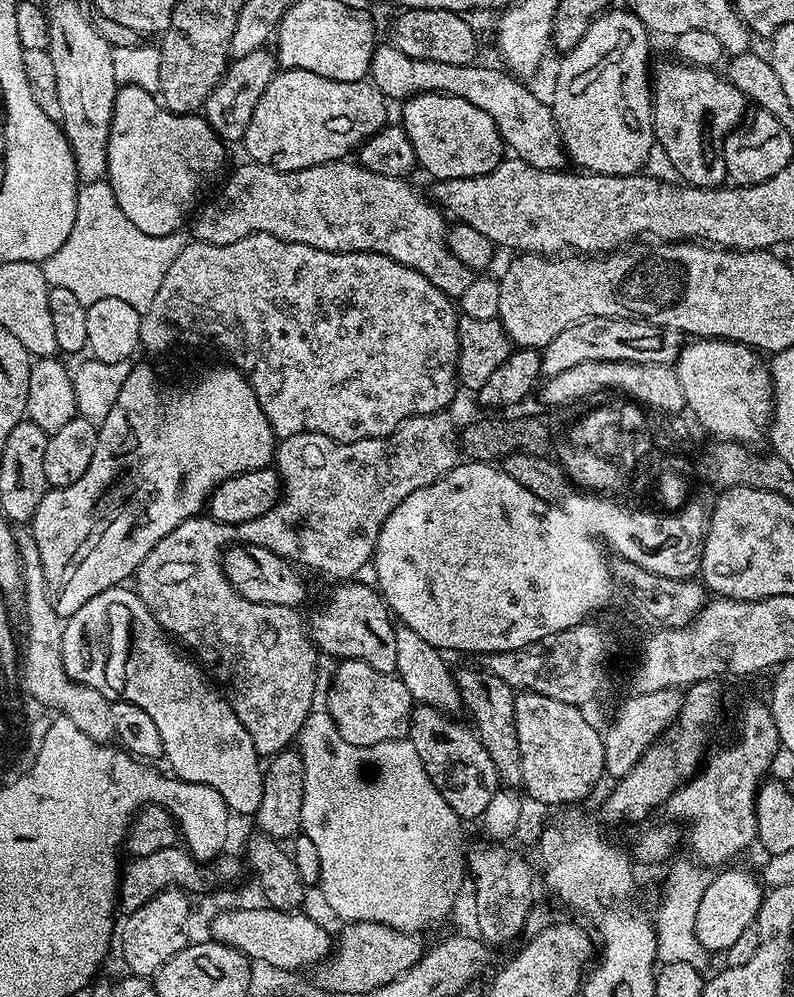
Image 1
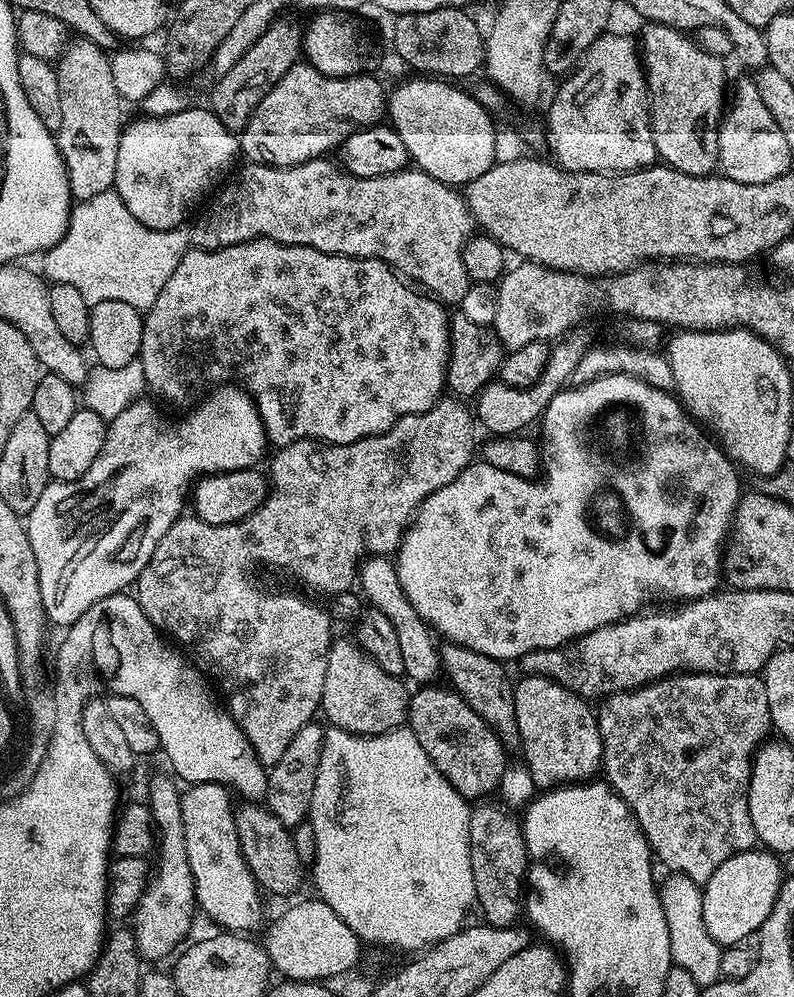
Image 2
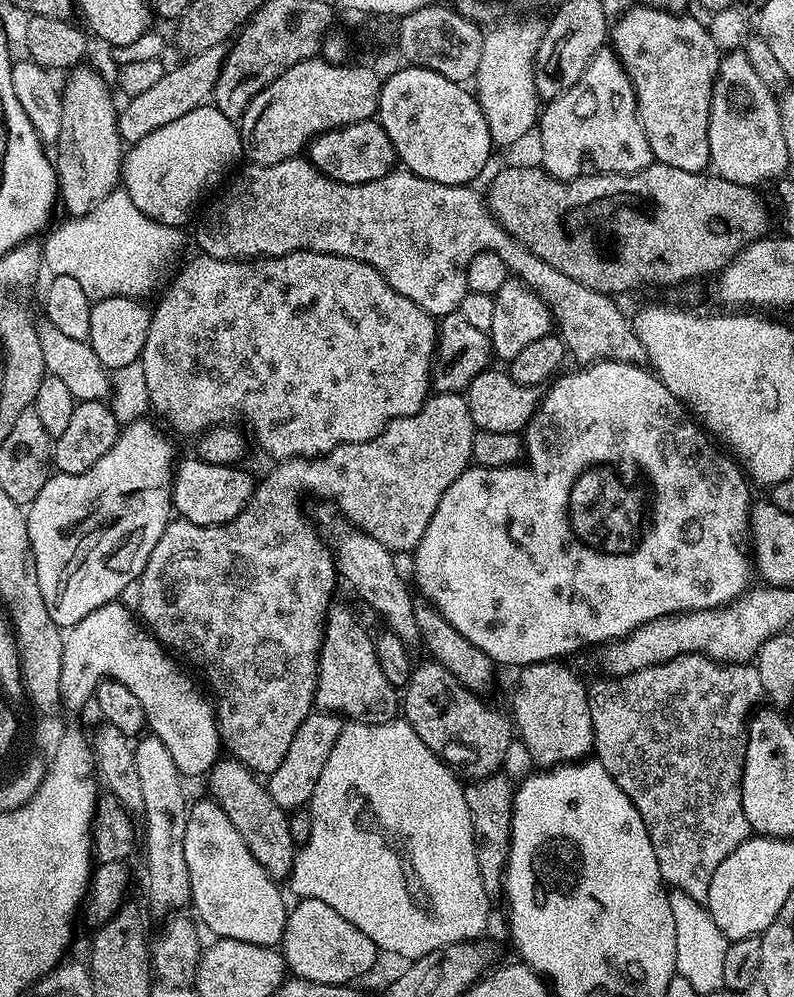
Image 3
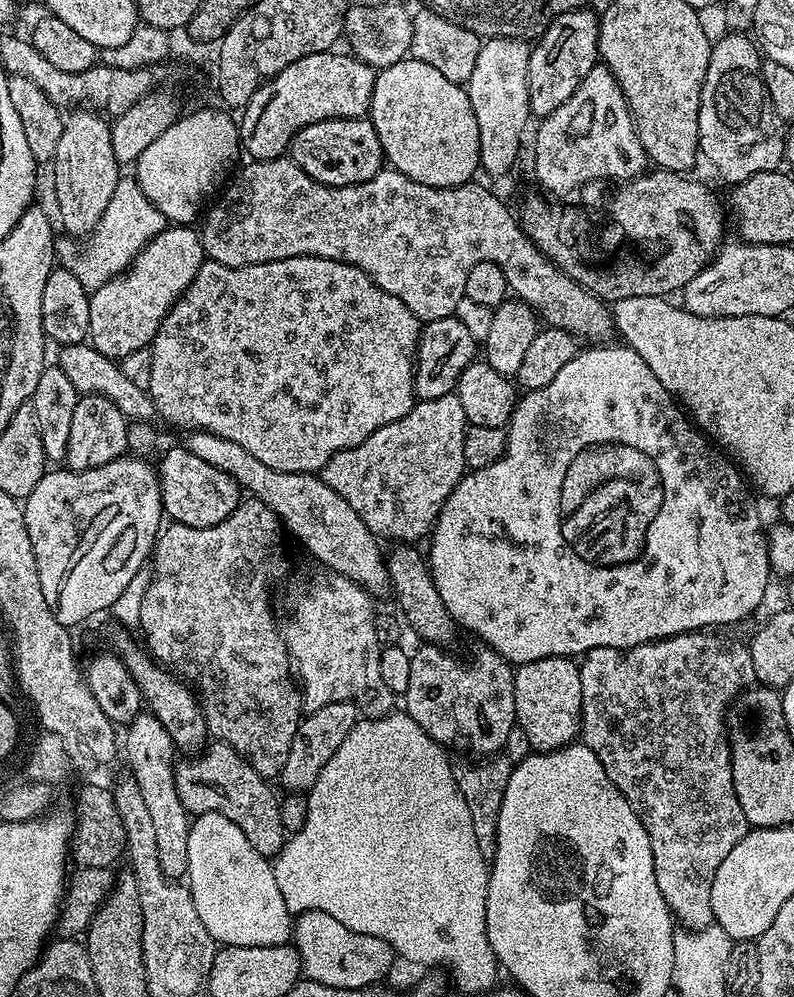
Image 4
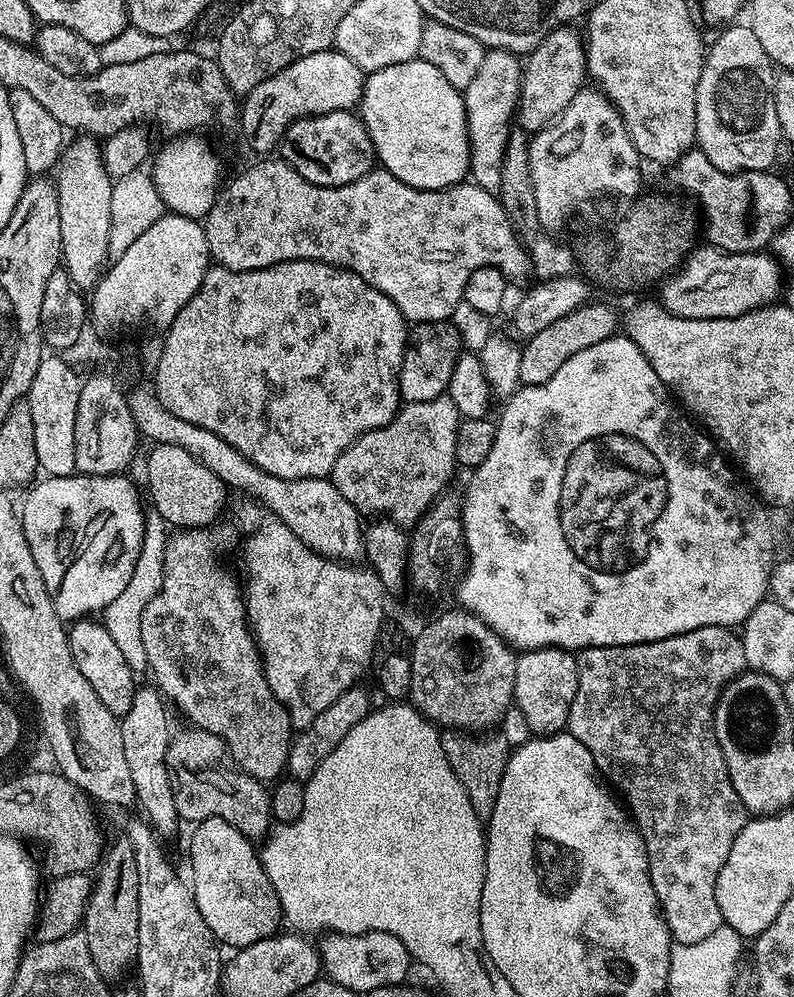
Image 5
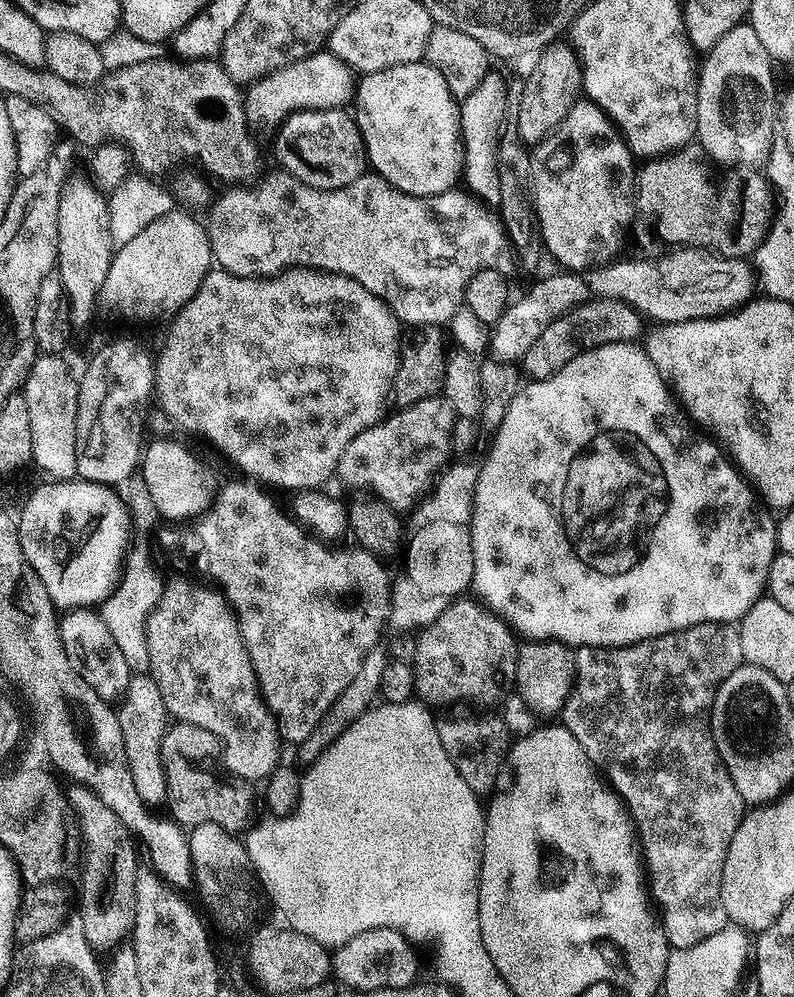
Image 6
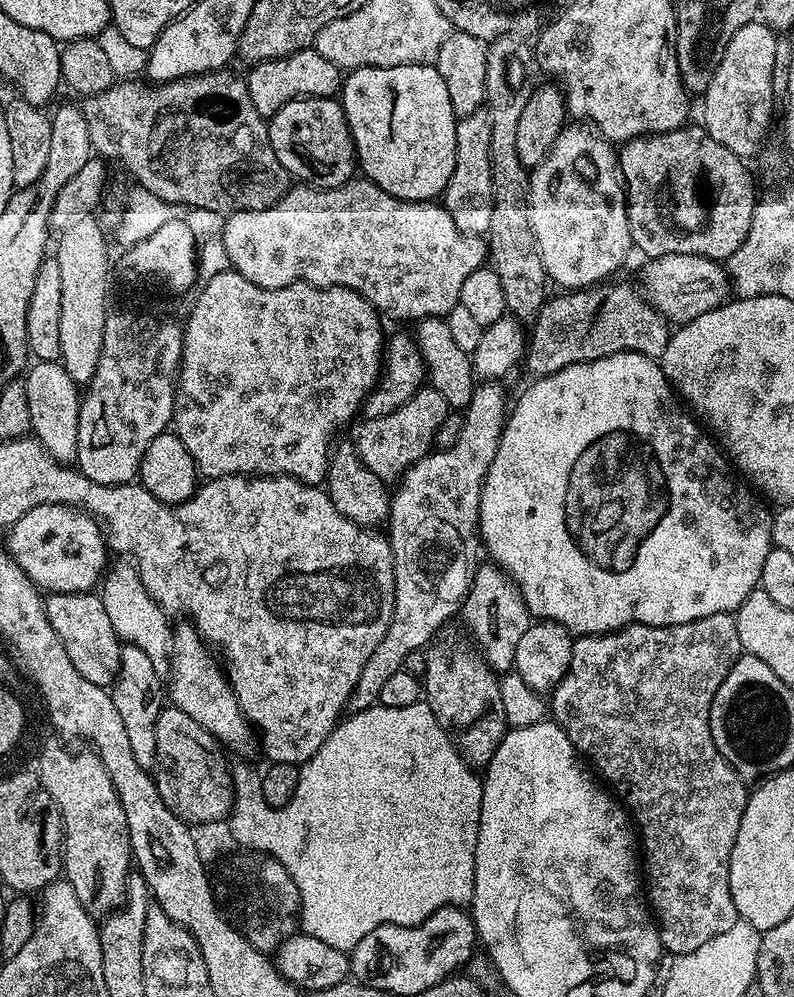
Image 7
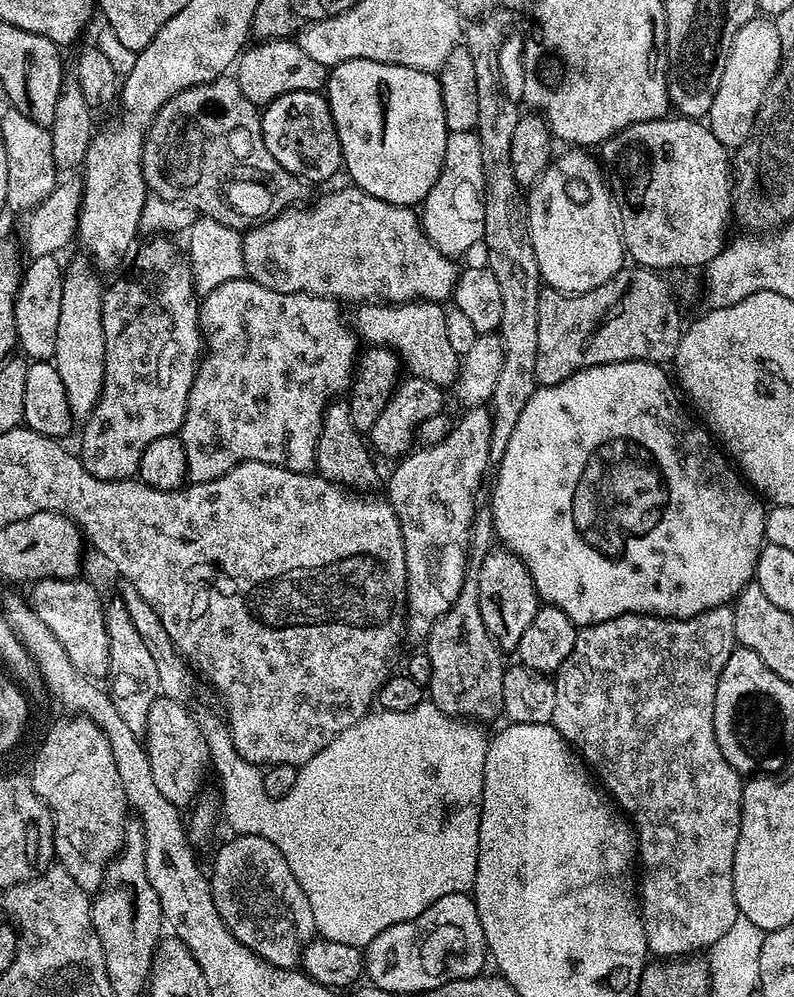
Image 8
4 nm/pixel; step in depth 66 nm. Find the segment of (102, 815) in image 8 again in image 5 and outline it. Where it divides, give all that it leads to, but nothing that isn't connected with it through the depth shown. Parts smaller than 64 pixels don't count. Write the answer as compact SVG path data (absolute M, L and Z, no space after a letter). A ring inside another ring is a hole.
M126 838L103 849L84 911L82 934L90 946L94 966L105 981L118 979L124 967L135 961L138 950L138 862L134 862L134 846L130 846Z

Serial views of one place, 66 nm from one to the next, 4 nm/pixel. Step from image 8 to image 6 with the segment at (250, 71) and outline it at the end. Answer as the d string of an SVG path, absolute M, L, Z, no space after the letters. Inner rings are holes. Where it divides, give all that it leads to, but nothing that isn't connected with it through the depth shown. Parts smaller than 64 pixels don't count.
M321 50L247 85L244 108L248 112L248 123L253 129L275 130L291 112L300 112L303 108L344 108L347 100L349 103L353 96L353 69L334 53Z

